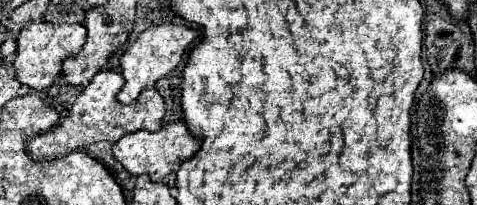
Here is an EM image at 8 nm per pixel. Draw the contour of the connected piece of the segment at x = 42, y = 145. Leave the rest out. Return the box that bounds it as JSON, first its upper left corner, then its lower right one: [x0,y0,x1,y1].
[28,69,166,161]

